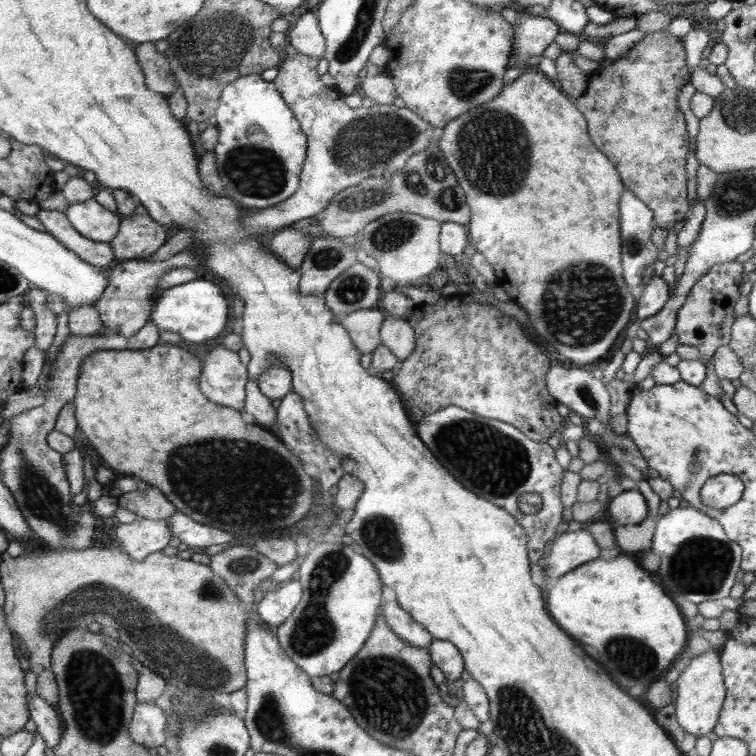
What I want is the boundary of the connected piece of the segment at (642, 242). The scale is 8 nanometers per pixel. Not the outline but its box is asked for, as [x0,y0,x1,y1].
[619,187,657,288]

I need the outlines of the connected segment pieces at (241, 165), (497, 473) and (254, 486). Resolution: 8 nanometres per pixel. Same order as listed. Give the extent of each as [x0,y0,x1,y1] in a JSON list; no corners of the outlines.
[[212,74,307,209],[415,405,564,563],[74,342,315,544]]

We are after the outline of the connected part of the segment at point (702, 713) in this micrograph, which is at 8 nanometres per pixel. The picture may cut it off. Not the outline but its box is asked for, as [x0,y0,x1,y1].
[673,647,726,738]

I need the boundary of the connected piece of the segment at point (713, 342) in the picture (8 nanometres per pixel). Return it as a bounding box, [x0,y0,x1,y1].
[675,259,745,363]

